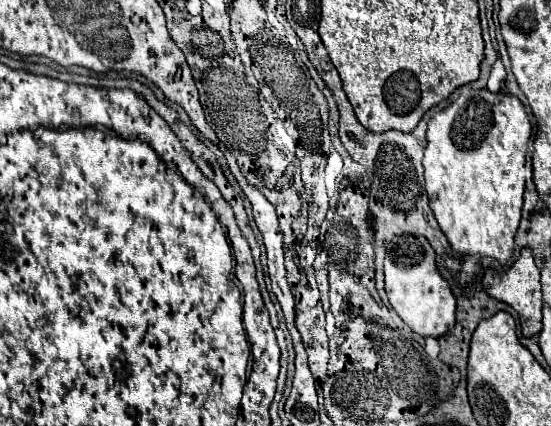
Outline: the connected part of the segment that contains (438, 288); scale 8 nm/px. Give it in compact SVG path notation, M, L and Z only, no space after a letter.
M396 236L386 252L384 278L390 306L412 332L428 338L444 336L456 322L456 298L434 264L434 250L424 236Z

